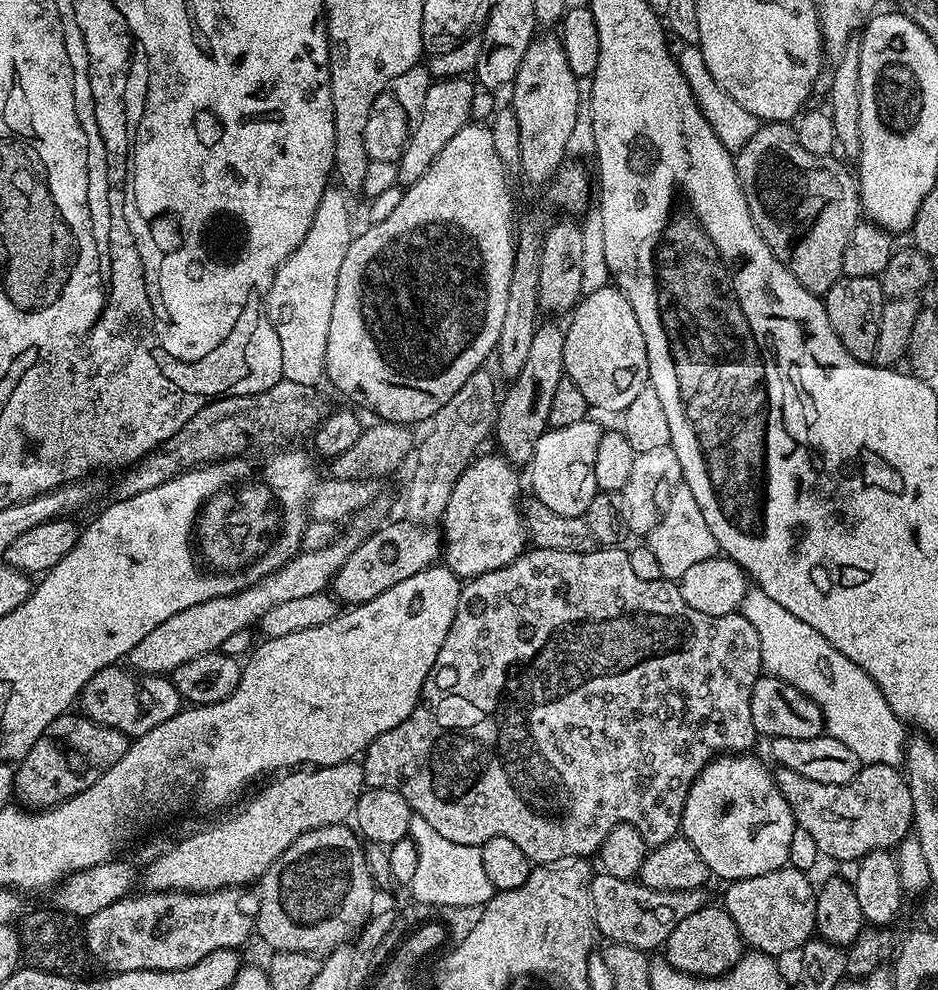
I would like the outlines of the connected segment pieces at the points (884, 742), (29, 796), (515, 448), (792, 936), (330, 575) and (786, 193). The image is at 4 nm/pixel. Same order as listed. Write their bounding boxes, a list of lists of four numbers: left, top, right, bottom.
[[742,587,905,765],[15,714,130,810],[492,323,564,466],[722,866,816,958],[126,532,361,676],[735,122,862,294]]

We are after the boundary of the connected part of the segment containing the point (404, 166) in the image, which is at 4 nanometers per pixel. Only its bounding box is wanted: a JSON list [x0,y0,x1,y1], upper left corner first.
[396,76,473,185]

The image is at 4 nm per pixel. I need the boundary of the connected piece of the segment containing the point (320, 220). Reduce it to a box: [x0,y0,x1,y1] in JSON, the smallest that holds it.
[266,187,354,387]

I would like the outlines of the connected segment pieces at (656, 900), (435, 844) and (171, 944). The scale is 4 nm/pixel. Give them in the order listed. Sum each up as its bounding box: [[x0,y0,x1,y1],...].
[[588,871,706,953],[409,812,496,907],[83,888,254,973]]

